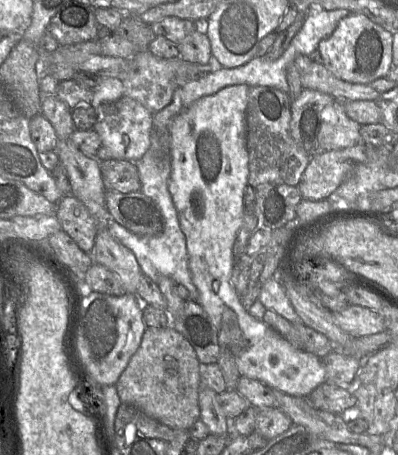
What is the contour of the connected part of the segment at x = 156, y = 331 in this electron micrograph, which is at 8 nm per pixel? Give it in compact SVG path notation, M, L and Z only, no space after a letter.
M172 326L146 328L138 350L131 356L115 384L122 403L136 407L164 425L181 430L189 430L200 419L199 391L201 385L201 363L196 352L186 338Z

